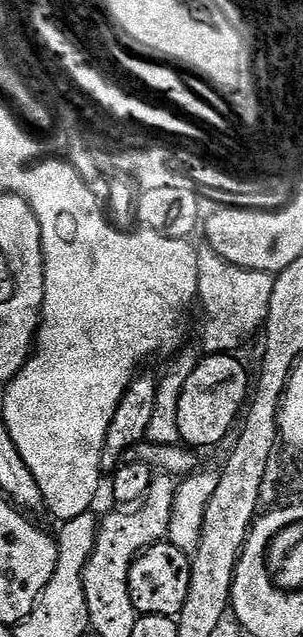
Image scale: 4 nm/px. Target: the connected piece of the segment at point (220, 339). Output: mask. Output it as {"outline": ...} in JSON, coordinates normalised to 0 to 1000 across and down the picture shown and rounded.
{"outline":[[[667,389],[650,400],[657,413],[657,479],[677,484],[677,518],[663,523],[663,554],[769,554],[818,529],[851,527],[888,499],[888,477],[901,462],[898,429],[805,422],[739,410],[706,391]]]}

